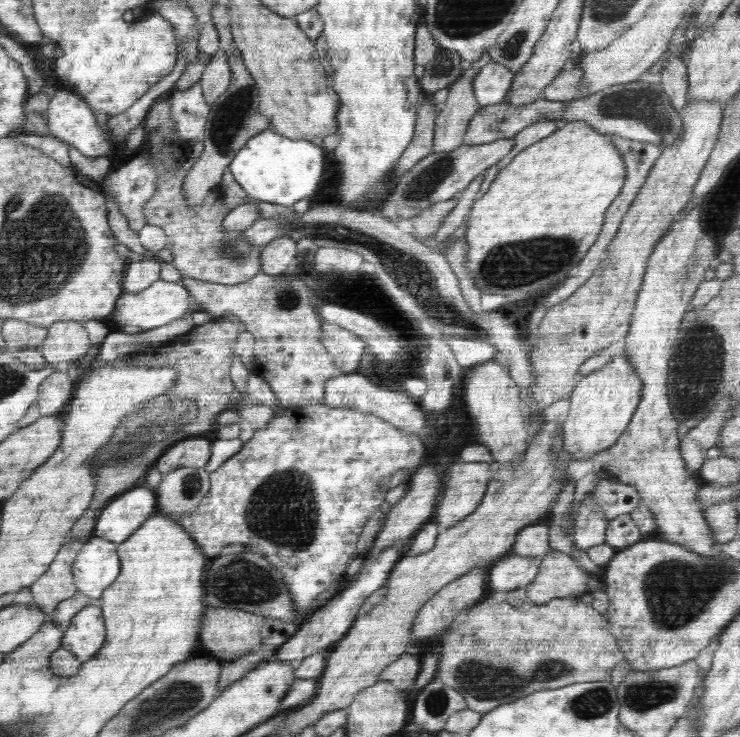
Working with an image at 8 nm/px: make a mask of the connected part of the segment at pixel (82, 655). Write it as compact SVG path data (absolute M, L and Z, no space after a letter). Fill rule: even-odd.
M94 600L67 624L61 648L68 650L84 663L96 656L105 641L105 618L100 601Z

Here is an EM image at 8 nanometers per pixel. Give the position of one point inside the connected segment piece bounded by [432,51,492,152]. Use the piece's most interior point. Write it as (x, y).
(451, 125)

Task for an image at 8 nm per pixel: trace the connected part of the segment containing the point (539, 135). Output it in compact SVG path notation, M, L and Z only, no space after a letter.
M544 118L544 120L538 120L538 122L534 122L533 124L526 126L525 130L518 132L518 134L512 138L514 142L514 149L512 149L510 154L506 154L506 156L498 162L498 174L502 172L502 168L504 168L504 166L508 166L510 162L512 162L514 156L516 156L516 154L518 154L521 150L528 148L528 146L531 146L544 138L547 138L550 134L554 134L556 130L562 128L562 125L562 122Z

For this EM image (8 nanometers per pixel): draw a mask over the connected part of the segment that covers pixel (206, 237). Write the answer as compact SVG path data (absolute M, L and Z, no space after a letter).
M168 98L159 99L146 114L144 122L145 128L150 133L158 131L164 135L162 146L166 146L175 156L172 158L154 151L146 155L147 162L155 166L158 174L156 192L144 204L146 222L163 228L168 238L167 247L173 254L172 264L183 276L226 286L246 282L261 272L262 248L246 243L240 230L231 232L222 230L222 221L230 211L224 207L224 197L220 192L211 192L196 208L187 206L182 183L188 172L181 170L181 165L188 159L193 144L180 141L176 137L174 121L170 119L170 108L172 107Z

